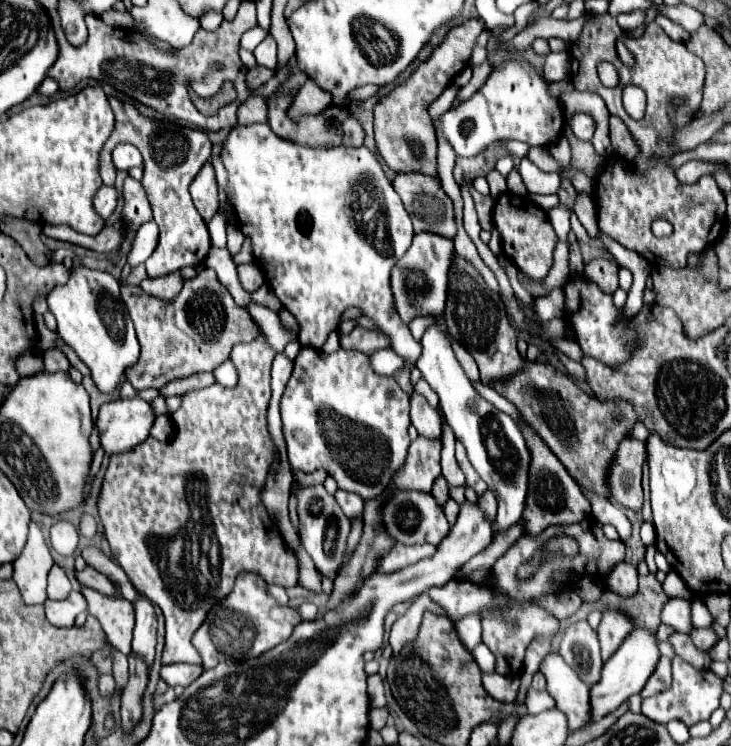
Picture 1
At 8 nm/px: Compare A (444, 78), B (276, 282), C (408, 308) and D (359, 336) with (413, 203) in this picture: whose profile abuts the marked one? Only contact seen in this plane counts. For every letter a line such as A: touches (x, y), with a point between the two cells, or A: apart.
A: touches (420, 173)
B: touches (403, 206)
C: touches (434, 233)
D: apart

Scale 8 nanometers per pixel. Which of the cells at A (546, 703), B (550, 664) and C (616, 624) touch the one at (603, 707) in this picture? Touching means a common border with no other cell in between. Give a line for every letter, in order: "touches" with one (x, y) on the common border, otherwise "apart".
A: apart
B: touches (589, 705)
C: touches (618, 647)

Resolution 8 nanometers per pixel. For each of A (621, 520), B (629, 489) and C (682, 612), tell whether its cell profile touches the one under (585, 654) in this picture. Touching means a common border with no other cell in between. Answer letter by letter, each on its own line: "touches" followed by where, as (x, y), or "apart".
A: apart
B: apart
C: apart

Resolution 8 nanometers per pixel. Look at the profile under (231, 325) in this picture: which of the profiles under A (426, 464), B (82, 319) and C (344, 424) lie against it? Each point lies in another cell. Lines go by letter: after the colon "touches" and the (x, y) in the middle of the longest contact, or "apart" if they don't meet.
A: apart
B: touches (134, 329)
C: apart

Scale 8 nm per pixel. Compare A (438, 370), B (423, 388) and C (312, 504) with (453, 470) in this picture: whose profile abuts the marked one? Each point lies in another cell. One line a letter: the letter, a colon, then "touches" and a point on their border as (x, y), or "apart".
A: touches (451, 430)
B: apart
C: apart

